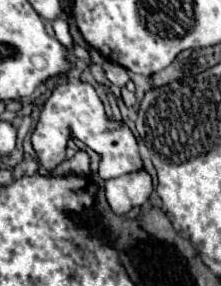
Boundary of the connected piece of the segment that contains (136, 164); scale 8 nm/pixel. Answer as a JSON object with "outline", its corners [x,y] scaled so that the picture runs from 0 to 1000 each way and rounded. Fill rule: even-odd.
{"outline":[[[271,287],[226,343],[199,357],[172,434],[145,462],[145,510],[154,531],[190,573],[190,587],[235,594],[262,573],[281,573],[299,559],[299,503],[308,490],[362,490],[380,497],[398,517],[416,517],[434,538],[452,538],[452,622],[462,629],[498,629],[552,608],[588,608],[588,601],[633,601],[652,587],[643,552],[624,538],[624,503],[606,469],[588,462],[588,448],[561,427],[525,427],[498,420],[471,392],[471,364],[443,343],[434,315],[389,294],[389,287]]]}

